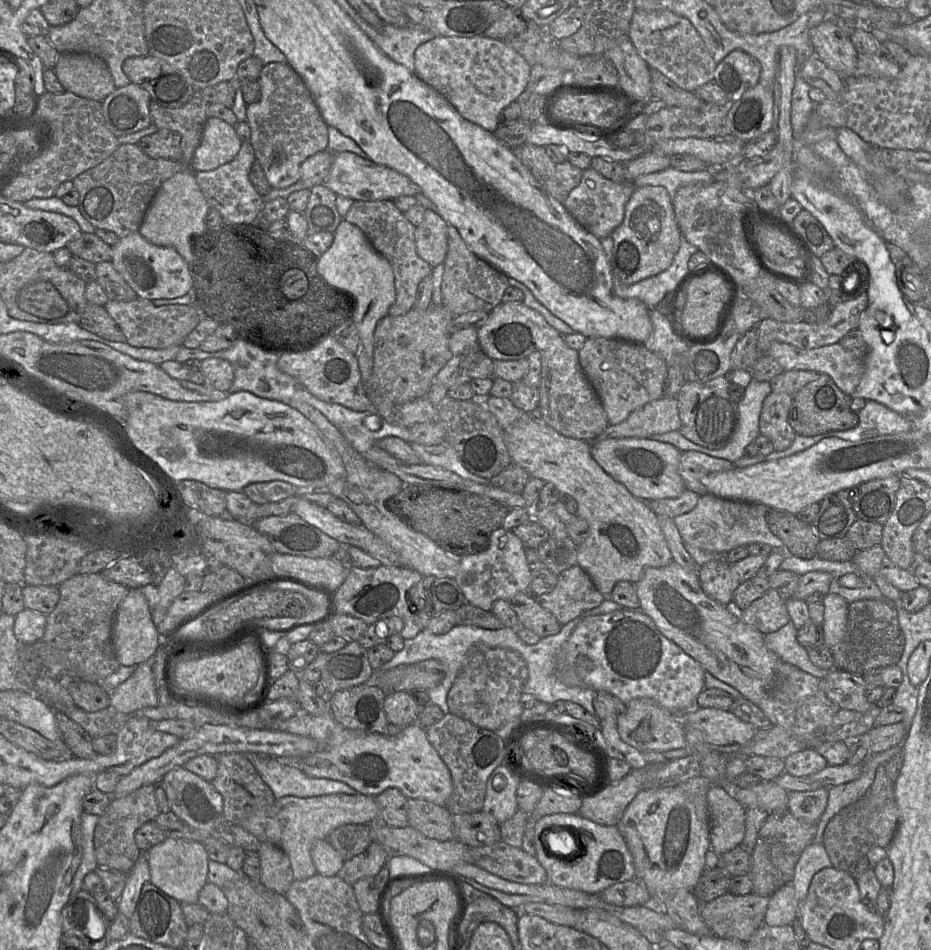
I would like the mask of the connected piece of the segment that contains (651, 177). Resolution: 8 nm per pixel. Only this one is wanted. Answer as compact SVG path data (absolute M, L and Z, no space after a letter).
M672 167L640 176L633 181L635 187L663 186L672 200L679 188L697 183L719 182L713 179L713 167L701 171L681 171Z

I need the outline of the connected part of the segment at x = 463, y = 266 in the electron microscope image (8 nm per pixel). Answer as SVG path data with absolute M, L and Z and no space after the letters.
M448 225L448 249L441 284L442 305L454 317L473 311L490 313L502 303L505 290L510 286L506 274L475 255L466 245L458 230Z

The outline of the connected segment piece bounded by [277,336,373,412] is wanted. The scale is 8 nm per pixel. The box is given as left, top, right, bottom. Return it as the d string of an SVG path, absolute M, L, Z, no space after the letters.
M327 336L308 351L280 353L277 366L280 371L295 378L322 401L339 404L358 412L373 410L361 381L356 355L333 336Z

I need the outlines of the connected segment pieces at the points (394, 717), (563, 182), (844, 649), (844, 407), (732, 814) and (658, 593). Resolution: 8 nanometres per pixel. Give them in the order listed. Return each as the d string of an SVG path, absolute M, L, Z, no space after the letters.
M400 691L386 693L384 710L391 726L405 727L417 722L421 707L414 694Z
M526 142L512 150L542 189L562 204L569 193L580 184L584 171L569 161L555 163L545 147Z
M863 599L848 604L846 633L843 640L830 651L836 669L864 676L873 670L896 664L903 649L904 635L894 604L882 599Z
M819 374L794 396L789 410L788 422L800 436L816 436L831 431L846 431L858 425L858 415L850 408L853 397L841 389L826 374Z
M712 786L707 793L711 849L719 856L739 846L745 835L746 808L723 788Z
M672 561L664 567L649 567L636 583L640 610L647 614L659 631L696 660L705 671L737 689L743 697L758 705L771 689L779 657L769 650L764 634L742 621L730 607L726 607L707 596L700 586L698 574L690 572Z

